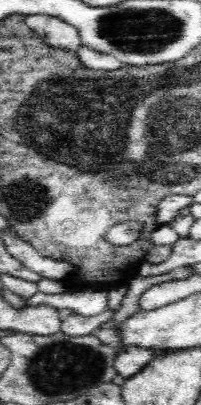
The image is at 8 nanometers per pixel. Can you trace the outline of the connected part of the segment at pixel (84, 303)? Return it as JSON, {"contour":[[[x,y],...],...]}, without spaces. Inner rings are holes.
{"contour":[[[87,286],[77,291],[53,295],[37,291],[31,299],[25,299],[25,305],[29,307],[43,304],[53,306],[56,310],[69,308],[73,314],[96,316],[108,309],[108,289]]]}

